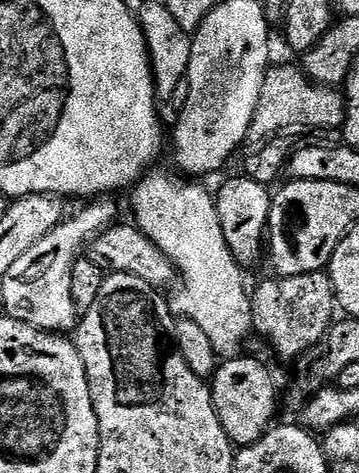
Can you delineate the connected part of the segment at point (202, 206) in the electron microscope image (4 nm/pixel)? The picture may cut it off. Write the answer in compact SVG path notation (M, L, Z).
M157 172L152 174L146 174L137 181L135 187L132 189L131 195L133 195L133 216L138 228L140 228L143 234L147 234L147 238L151 238L151 242L155 242L155 246L159 246L159 250L163 250L163 254L167 256L170 262L172 262L176 275L179 277L179 284L181 280L181 289L178 290L174 296L171 296L171 311L174 317L184 318L195 322L200 328L207 333L207 338L211 338L211 346L215 346L218 357L221 358L237 358L242 355L241 347L245 344L245 339L248 338L249 332L254 331L253 327L253 302L251 299L250 289L245 289L245 276L243 273L242 265L237 263L237 260L231 254L231 250L227 246L227 242L223 238L223 226L219 226L219 214L217 213L217 201L212 191L208 192L205 188L200 188L200 183L190 182L188 179L180 178L176 180L173 176L164 176L163 173Z

